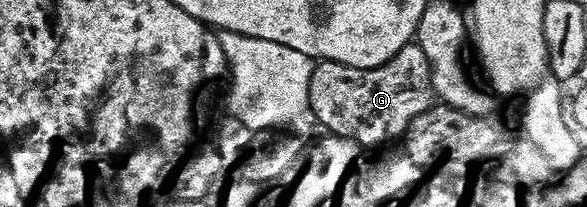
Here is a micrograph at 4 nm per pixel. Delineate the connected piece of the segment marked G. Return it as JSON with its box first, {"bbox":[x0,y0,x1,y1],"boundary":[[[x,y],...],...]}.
{"bbox":[309,43,435,147],"boundary":[[[417,43],[401,47],[384,65],[372,69],[320,60],[311,70],[309,103],[314,120],[319,120],[328,134],[351,137],[364,147],[402,138],[409,123],[435,100],[431,64]]]}

